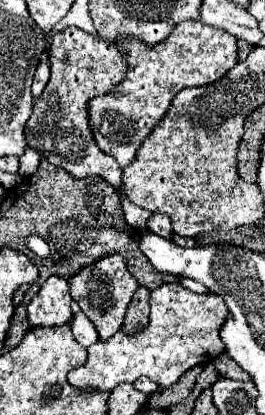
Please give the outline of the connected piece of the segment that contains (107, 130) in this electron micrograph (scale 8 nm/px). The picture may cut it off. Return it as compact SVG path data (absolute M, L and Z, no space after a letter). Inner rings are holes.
M182 21L164 43L146 47L140 41L128 41L124 43L124 51L130 65L126 79L114 93L94 97L88 109L90 127L98 147L106 155L112 155L122 167L128 167L136 159L142 139L154 131L156 123L170 109L176 93L186 87L210 85L222 79L238 63L238 49L236 39L228 31L200 21Z

